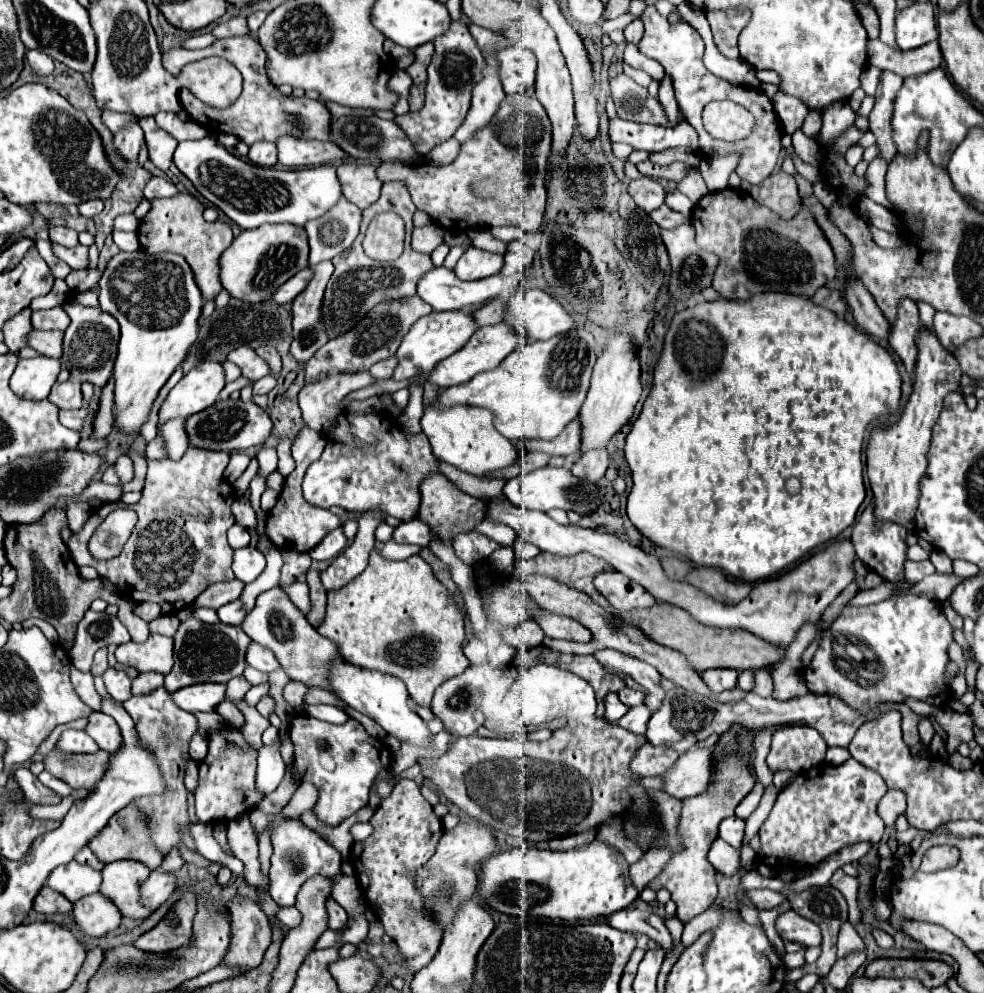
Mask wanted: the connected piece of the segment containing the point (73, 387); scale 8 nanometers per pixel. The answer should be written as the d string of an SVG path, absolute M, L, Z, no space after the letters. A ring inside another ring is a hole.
M67 380L67 382L57 382L51 388L49 400L61 408L61 410L69 410L69 408L81 408L83 406L83 394L81 394L81 384L77 380Z

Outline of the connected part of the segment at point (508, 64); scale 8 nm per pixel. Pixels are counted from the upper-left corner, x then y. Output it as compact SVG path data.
M511 46L497 52L499 74L505 94L531 90L535 86L535 56L533 52Z

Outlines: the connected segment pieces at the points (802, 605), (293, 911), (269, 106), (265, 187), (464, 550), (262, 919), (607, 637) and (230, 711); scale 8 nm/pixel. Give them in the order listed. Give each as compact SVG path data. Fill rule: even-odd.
M507 500L499 502L487 502L487 514L485 520L489 522L499 522L505 526L511 526L517 532L517 538L535 544L537 548L551 552L551 554L561 554L561 556L573 556L577 552L591 552L597 558L603 558L609 562L613 568L635 580L637 584L643 584L647 592L653 594L655 600L675 604L679 608L685 608L687 612L693 614L693 618L705 626L713 628L745 628L757 636L761 636L767 642L773 642L777 646L789 646L795 640L797 630L801 624L809 620L819 620L825 608L855 580L855 548L851 540L841 540L825 550L813 554L809 560L801 562L793 570L765 582L757 582L751 590L751 594L741 600L739 604L721 604L709 596L703 596L703 592L695 590L693 586L685 582L677 582L665 576L659 560L655 554L647 554L641 548L619 540L617 536L611 536L605 530L595 530L595 528L583 528L583 526L561 526L555 520L551 520L545 512L533 512L533 510L523 510L515 508Z
M281 908L281 910L277 912L277 918L279 918L279 922L285 924L287 928L295 928L295 926L299 926L299 922L301 922L301 914L299 914L297 908Z
M253 34L249 36L233 36L217 40L213 46L203 50L187 50L187 48L171 48L163 54L163 66L167 72L177 76L181 68L187 62L195 62L207 56L219 56L229 60L241 74L243 74L243 92L233 104L233 110L217 110L213 106L207 106L205 102L197 100L187 88L179 92L179 100L183 110L189 114L191 120L205 126L209 134L233 134L245 144L253 144L259 140L275 142L277 136L297 136L297 138L309 138L309 140L329 140L329 120L331 112L321 100L311 100L307 96L295 98L295 96L283 96L267 78L265 72L265 50L257 42Z
M215 136L179 142L175 150L175 164L193 182L201 196L223 210L243 230L257 228L267 222L305 226L309 220L323 216L341 198L341 184L333 164L303 170L261 168L225 150L217 144Z
M465 532L457 534L453 540L453 550L455 554L465 562L465 564L475 564L479 560L489 558L493 550L497 550L497 542L479 534L479 532Z
M235 894L227 904L233 918L233 942L225 956L227 966L241 966L243 972L261 964L263 952L271 944L271 924L259 904Z
M529 576L523 580L523 586L527 588L527 592L533 596L535 602L539 602L545 610L549 612L557 612L557 614L563 614L563 616L569 616L577 622L581 622L583 626L587 626L591 630L592 639L589 643L575 643L572 641L552 639L545 637L543 644L551 650L557 650L557 652L567 652L567 654L593 654L595 650L603 650L603 648L613 648L613 650L619 650L619 652L625 652L625 654L631 654L639 660L645 660L647 664L651 664L653 668L657 668L657 672L675 682L677 686L683 686L687 690L693 690L693 692L699 692L699 694L707 694L715 700L721 700L721 702L733 702L733 700L739 700L743 696L743 692L739 688L735 690L729 690L729 692L723 692L723 694L713 694L705 682L701 680L701 676L689 666L687 658L677 652L677 650L671 650L671 648L665 648L653 640L649 640L637 626L633 624L625 624L625 620L605 608L601 608L599 604L595 604L587 594L579 592L579 590L573 590L557 580L551 580L551 578L545 578L545 576Z
M223 700L223 702L217 706L217 712L219 712L219 716L225 720L225 724L229 724L229 726L241 728L243 722L245 722L243 714L241 714L229 700Z

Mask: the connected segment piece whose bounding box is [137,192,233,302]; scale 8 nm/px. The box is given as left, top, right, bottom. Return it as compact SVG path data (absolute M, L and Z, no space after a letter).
M179 192L173 198L159 198L151 202L149 214L139 222L139 244L149 254L159 252L175 252L181 254L187 264L193 268L195 282L203 294L203 300L215 300L215 296L223 290L219 282L219 256L233 242L233 232L225 222L205 222L203 218L205 206L187 192Z

